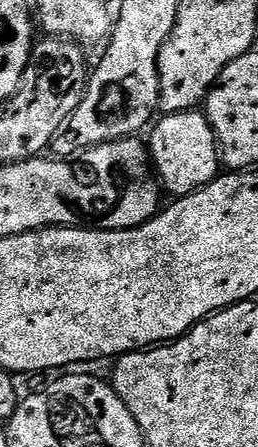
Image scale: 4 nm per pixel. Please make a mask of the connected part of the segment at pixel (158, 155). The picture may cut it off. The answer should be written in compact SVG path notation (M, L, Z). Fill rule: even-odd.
M190 111L160 116L150 133L149 152L155 176L159 178L160 186L172 193L172 198L187 197L220 176L219 140L207 121L206 112Z

